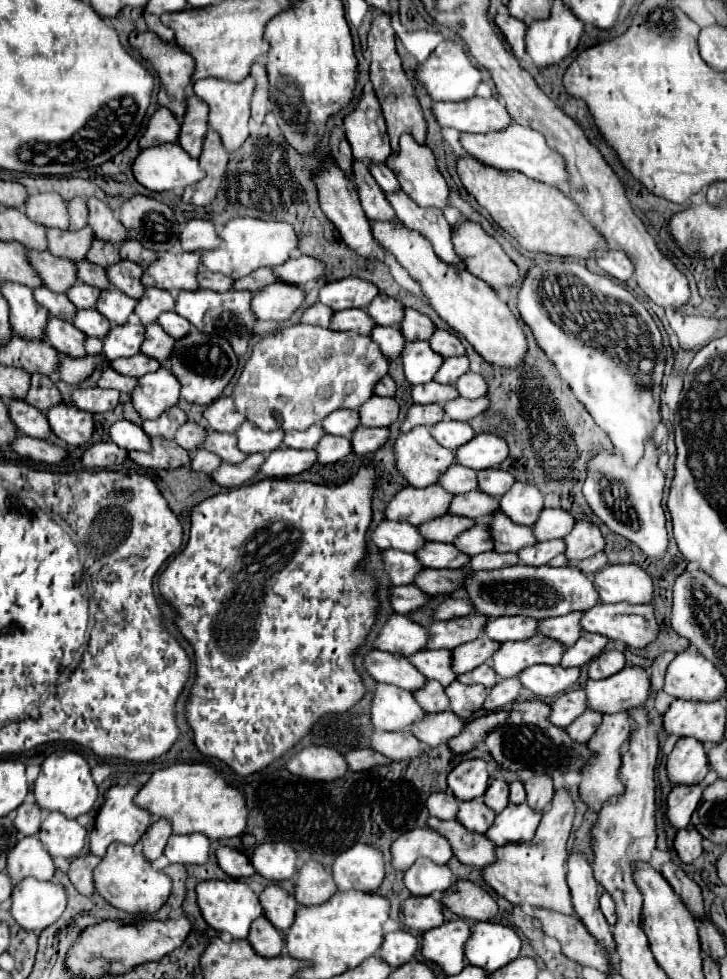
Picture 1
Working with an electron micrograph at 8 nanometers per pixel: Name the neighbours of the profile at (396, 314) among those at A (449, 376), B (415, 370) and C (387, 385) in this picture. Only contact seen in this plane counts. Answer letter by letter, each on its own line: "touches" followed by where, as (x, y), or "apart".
A: apart
B: apart
C: apart

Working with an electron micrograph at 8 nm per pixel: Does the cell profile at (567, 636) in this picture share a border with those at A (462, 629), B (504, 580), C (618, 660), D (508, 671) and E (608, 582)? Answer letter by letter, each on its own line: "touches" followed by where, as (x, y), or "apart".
A: apart
B: touches (560, 615)
C: apart
D: touches (551, 638)
E: apart

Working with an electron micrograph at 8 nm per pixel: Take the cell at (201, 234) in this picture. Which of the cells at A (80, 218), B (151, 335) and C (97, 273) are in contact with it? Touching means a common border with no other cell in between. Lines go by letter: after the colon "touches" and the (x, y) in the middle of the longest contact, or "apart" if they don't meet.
A: apart
B: apart
C: apart

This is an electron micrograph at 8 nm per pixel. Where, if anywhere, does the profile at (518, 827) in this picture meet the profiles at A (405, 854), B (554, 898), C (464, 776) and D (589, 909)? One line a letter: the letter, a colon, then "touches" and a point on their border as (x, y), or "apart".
A: apart
B: touches (529, 839)
C: apart
D: apart

